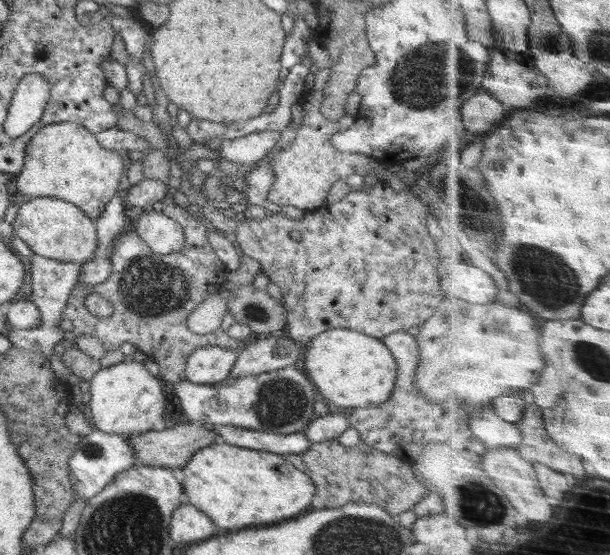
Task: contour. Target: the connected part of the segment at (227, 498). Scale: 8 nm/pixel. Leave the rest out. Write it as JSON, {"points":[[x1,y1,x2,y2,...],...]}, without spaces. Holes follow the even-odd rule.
{"points":[[223,442,213,443,199,449,177,472,180,475,183,492,189,498,188,503,197,506,201,512,205,512,215,522,215,526,227,528,227,530,257,526,257,524,271,524,271,522,281,522,285,518,291,518,307,510,307,506,313,500,313,495,316,494,316,486,309,476,297,470,281,455,265,450,249,450,231,446],[279,466,287,468,289,474,279,472]]}

